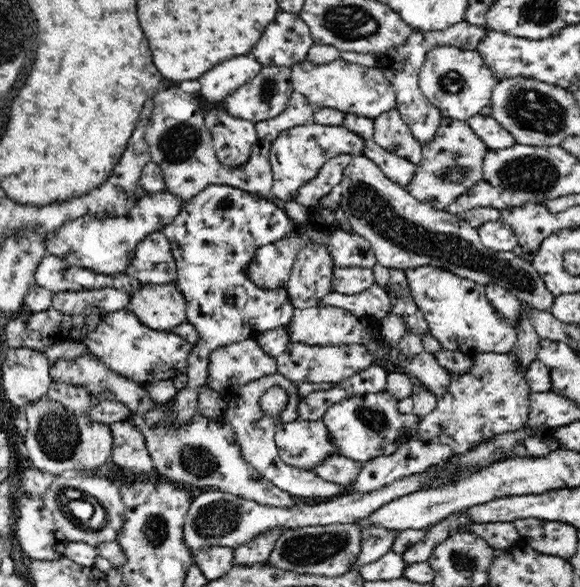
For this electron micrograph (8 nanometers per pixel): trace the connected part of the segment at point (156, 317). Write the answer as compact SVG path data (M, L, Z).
M176 283L142 285L141 290L131 296L127 309L134 312L138 320L152 330L171 332L179 324L187 322L187 302Z

